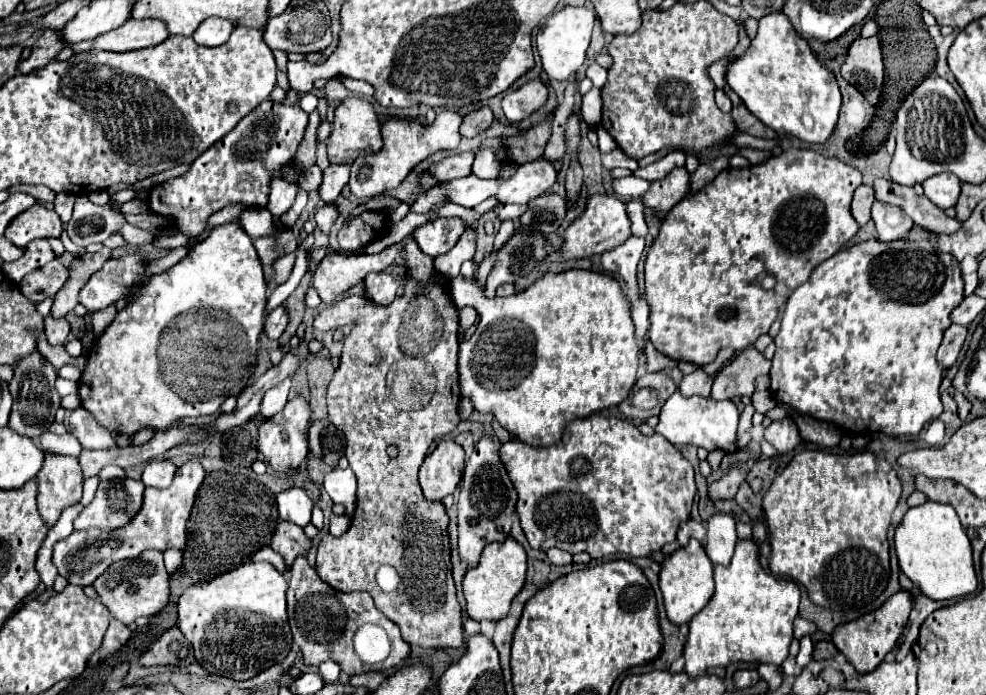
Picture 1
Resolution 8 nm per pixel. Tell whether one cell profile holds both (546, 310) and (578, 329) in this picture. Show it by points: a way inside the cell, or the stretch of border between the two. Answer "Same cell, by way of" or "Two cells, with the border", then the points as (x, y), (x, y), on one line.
Same cell, by way of (556, 326)

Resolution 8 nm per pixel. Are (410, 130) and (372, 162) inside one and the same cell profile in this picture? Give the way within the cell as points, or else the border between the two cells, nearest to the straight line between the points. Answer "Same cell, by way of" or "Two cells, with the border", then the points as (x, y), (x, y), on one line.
Same cell, by way of (402, 160)

